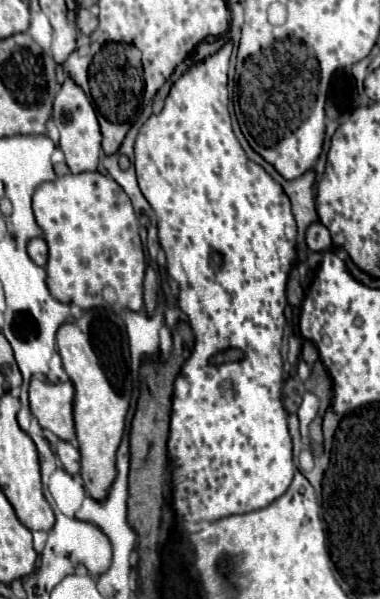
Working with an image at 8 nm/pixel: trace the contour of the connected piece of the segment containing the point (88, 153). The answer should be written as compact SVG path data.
M67 77L59 95L55 97L53 105L53 123L61 133L59 147L65 153L65 161L69 165L71 173L83 173L83 171L97 171L99 157L101 157L101 131L97 123L95 109L87 95Z

